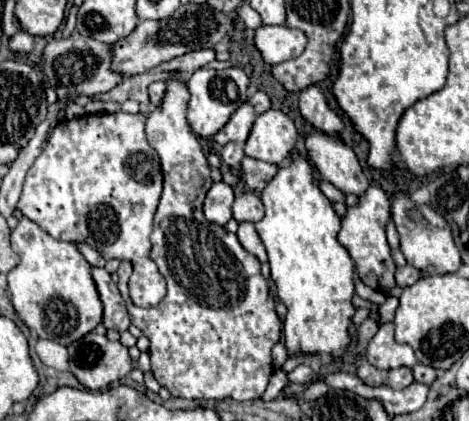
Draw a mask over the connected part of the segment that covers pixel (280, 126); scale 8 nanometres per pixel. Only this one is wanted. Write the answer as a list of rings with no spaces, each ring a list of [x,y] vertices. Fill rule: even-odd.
[[[266,110],[256,118],[252,132],[244,144],[244,152],[256,160],[280,166],[290,158],[296,138],[296,126],[284,112]]]

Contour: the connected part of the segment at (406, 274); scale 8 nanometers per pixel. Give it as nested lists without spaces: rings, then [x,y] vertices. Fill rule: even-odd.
[[[406,264],[406,266],[402,266],[402,268],[396,270],[396,284],[398,284],[400,288],[412,286],[418,278],[420,278],[420,270],[416,270],[416,268],[410,266],[410,264]]]

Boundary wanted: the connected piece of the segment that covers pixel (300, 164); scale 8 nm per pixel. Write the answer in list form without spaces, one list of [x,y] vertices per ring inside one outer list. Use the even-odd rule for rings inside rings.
[[[302,156],[298,160],[292,160],[288,166],[282,166],[276,178],[262,190],[260,198],[264,202],[266,216],[256,222],[256,230],[266,246],[270,276],[276,282],[278,296],[288,308],[284,320],[284,340],[288,356],[330,354],[334,360],[340,360],[348,352],[348,346],[352,342],[348,328],[354,316],[354,306],[350,302],[354,294],[354,262],[344,246],[340,246],[340,242],[336,240],[340,230],[340,218],[336,216],[330,200],[314,184],[312,168]]]

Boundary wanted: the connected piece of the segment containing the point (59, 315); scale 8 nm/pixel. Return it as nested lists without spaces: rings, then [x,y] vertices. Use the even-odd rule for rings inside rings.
[[[22,216],[12,230],[12,248],[20,254],[20,264],[8,272],[8,292],[18,318],[38,338],[70,346],[102,322],[102,302],[90,276],[90,264],[76,250],[76,244],[54,240]]]

